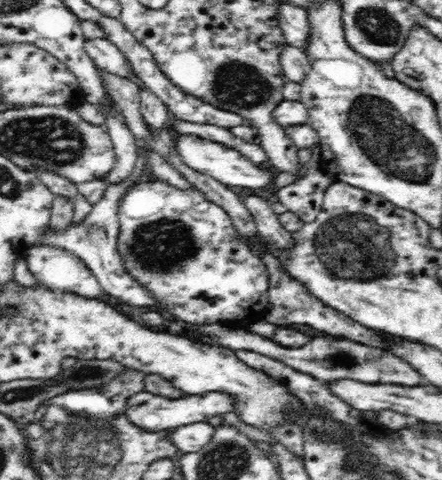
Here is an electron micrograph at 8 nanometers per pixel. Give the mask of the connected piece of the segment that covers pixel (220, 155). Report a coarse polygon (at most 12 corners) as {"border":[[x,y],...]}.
{"border":[[177,134],[186,166],[225,186],[270,186],[276,170],[238,150]]}

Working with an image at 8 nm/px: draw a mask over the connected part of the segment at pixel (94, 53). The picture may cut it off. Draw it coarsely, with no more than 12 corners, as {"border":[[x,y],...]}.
{"border":[[107,38],[86,40],[99,69],[138,79],[124,54]]}

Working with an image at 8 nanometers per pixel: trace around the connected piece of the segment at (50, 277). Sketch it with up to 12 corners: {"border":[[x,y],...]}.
{"border":[[36,244],[24,252],[38,284],[86,298],[102,285],[73,252]]}

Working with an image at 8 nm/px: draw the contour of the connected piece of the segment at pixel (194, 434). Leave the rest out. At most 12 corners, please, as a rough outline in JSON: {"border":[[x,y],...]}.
{"border":[[206,421],[172,429],[169,441],[188,454],[201,450],[214,427]]}

